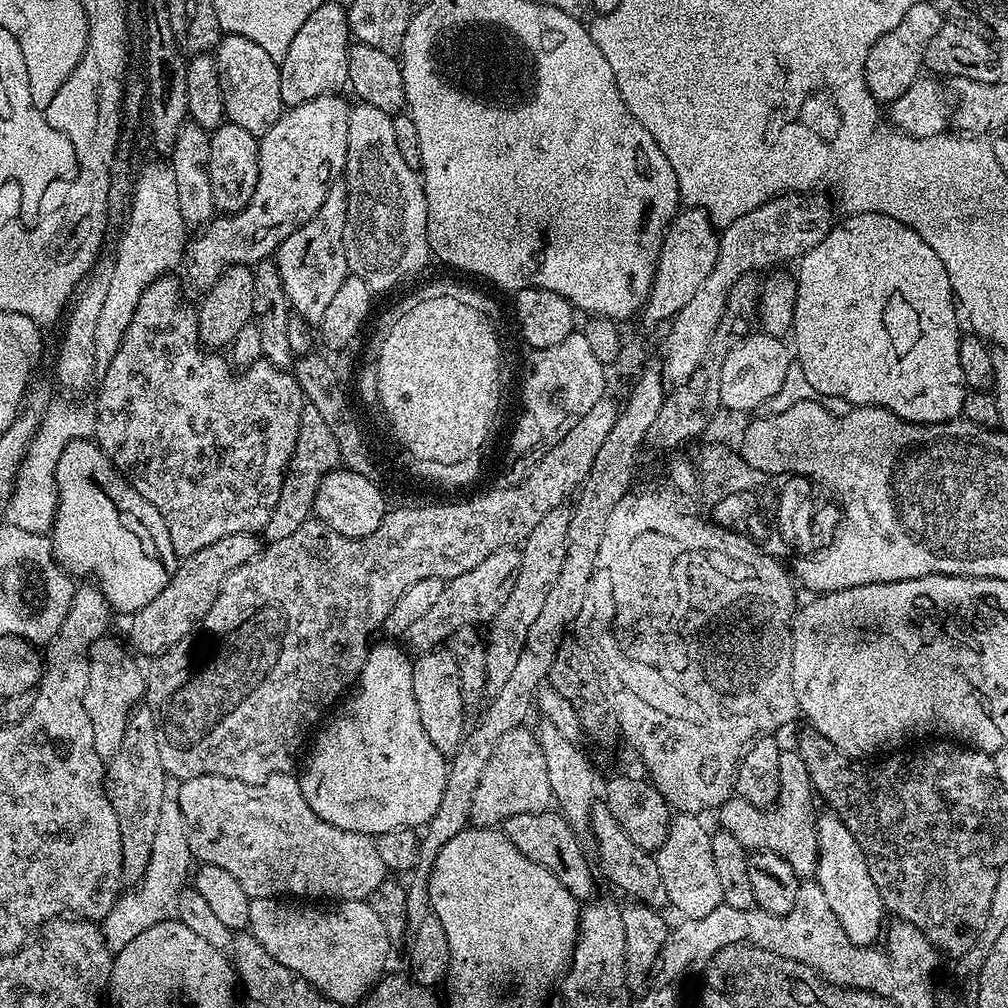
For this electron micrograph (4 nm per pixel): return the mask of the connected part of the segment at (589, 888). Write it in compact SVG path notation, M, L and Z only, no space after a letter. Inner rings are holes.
M549 810L538 814L514 814L514 818L505 820L502 825L504 837L522 854L526 854L532 862L538 862L538 866L546 866L566 890L578 902L588 902L597 895L596 880L592 877L592 868L588 865L588 860L584 857L584 848L580 845L581 837L566 822L566 818L561 816L559 811Z

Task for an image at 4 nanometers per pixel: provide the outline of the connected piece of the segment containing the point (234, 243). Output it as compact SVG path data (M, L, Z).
M340 94L319 96L310 102L302 102L298 106L281 112L280 120L270 126L270 130L259 137L258 150L258 186L254 186L254 198L241 212L220 214L195 233L196 236L187 241L182 269L188 275L188 284L197 288L200 294L208 291L226 268L235 264L254 266L260 260L269 259L272 251L279 249L294 230L298 230L326 202L326 194L330 194L333 184L343 177L346 162L346 146L348 145L348 113L350 104Z

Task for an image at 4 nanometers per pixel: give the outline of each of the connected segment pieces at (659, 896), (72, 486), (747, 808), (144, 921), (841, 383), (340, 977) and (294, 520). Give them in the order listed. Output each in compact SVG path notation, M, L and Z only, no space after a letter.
M597 803L592 810L590 836L596 839L596 856L604 870L604 876L616 888L621 888L633 901L648 905L652 910L664 910L669 907L666 886L662 883L662 873L658 871L658 862L653 853L634 846L630 834L622 830L618 818L610 814L604 803Z
M88 438L69 442L66 450L62 450L62 458L58 458L56 493L58 506L50 539L52 552L61 568L76 578L96 576L95 587L106 598L108 607L117 613L131 614L142 610L146 602L154 602L178 567L178 557L170 542L170 530L166 530L162 514L158 514L158 510L154 510L154 506L150 506L138 490L134 490L131 482L114 466L99 444Z
M784 750L780 753L780 799L771 808L759 808L739 798L730 799L718 809L719 827L734 834L734 838L738 838L744 848L752 852L778 854L778 858L786 858L786 862L794 866L799 876L812 878L816 875L820 861L816 833L818 807L815 803L817 801L814 799L812 779L806 770L806 762L802 762L796 751Z
M165 779L162 810L158 813L158 831L154 834L150 862L146 862L146 870L140 875L138 883L132 887L134 889L121 895L110 914L106 914L100 924L104 941L113 953L121 952L123 948L130 946L130 942L134 942L134 938L138 938L142 930L150 930L150 926L158 926L158 922L175 917L176 897L180 889L185 887L187 880L184 879L187 876L189 879L190 869L194 864L186 818L182 818L182 806L178 802L179 793L180 784L175 779Z
M889 216L885 220L872 220L872 236L868 244L850 244L842 225L837 223L828 237L824 240L844 250L844 260L834 260L834 268L798 268L796 282L796 307L793 312L791 339L796 339L794 344L794 360L800 363L800 372L804 380L813 388L815 395L820 398L833 396L836 400L845 400L848 406L862 408L885 408L898 414L903 420L915 424L941 424L947 420L955 420L963 413L966 385L962 374L962 362L958 362L958 346L962 329L961 317L958 315L958 304L950 286L950 278L946 274L946 266L938 259L938 254L926 246L926 242L912 244L912 231L905 224L895 223Z
M270 896L250 899L248 928L275 960L282 962L282 966L286 966L295 976L310 982L323 996L341 1006L359 1005L385 971L384 963L388 960L390 947L386 926L382 926L382 918L378 918L378 914L374 914L372 907L363 900L342 900L328 906L332 908L315 908L312 904L315 903Z
M305 403L301 412L301 424L298 426L297 444L288 463L288 470L284 473L282 482L282 494L278 498L278 506L274 506L274 514L270 514L270 522L262 529L262 536L268 544L278 542L282 538L290 538L302 522L306 522L313 515L312 507L314 498L318 494L318 486L326 474L330 474L336 468L341 467L338 442L334 438L330 426L314 410L314 406Z

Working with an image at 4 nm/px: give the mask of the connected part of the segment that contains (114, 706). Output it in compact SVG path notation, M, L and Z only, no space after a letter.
M105 634L90 650L90 686L86 686L84 705L86 714L90 714L90 726L94 726L94 746L105 758L111 757L118 746L122 746L128 715L141 703L146 692L145 673L132 661L133 653L125 648L112 634Z

